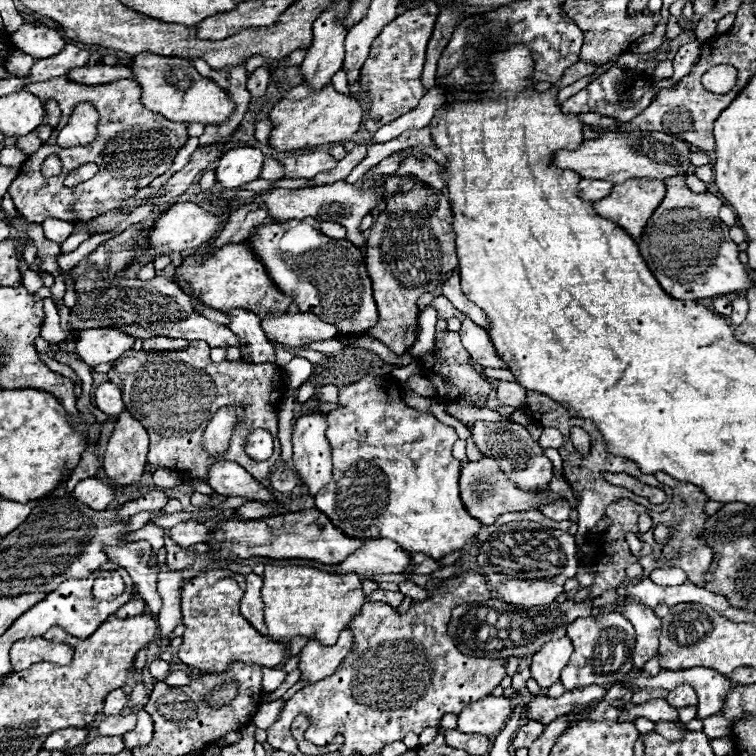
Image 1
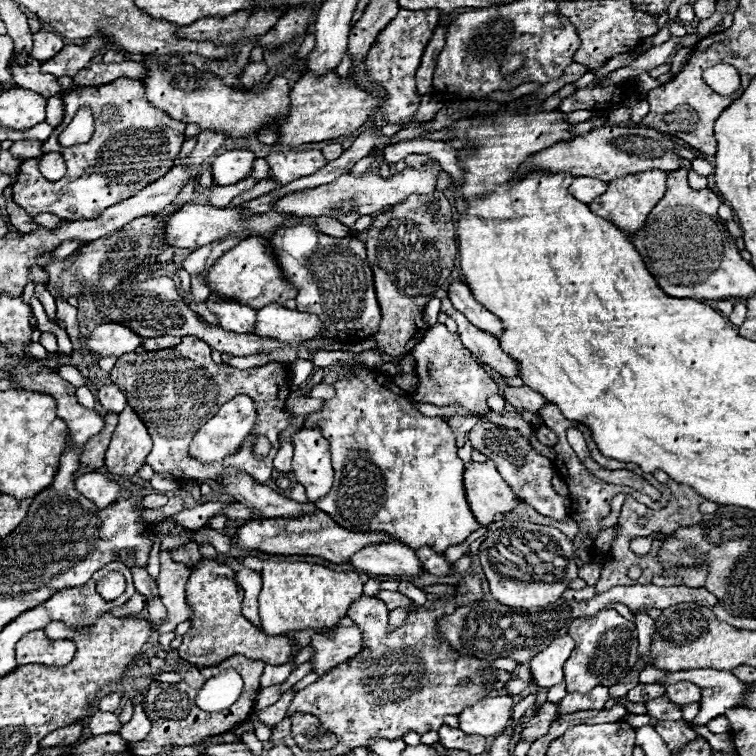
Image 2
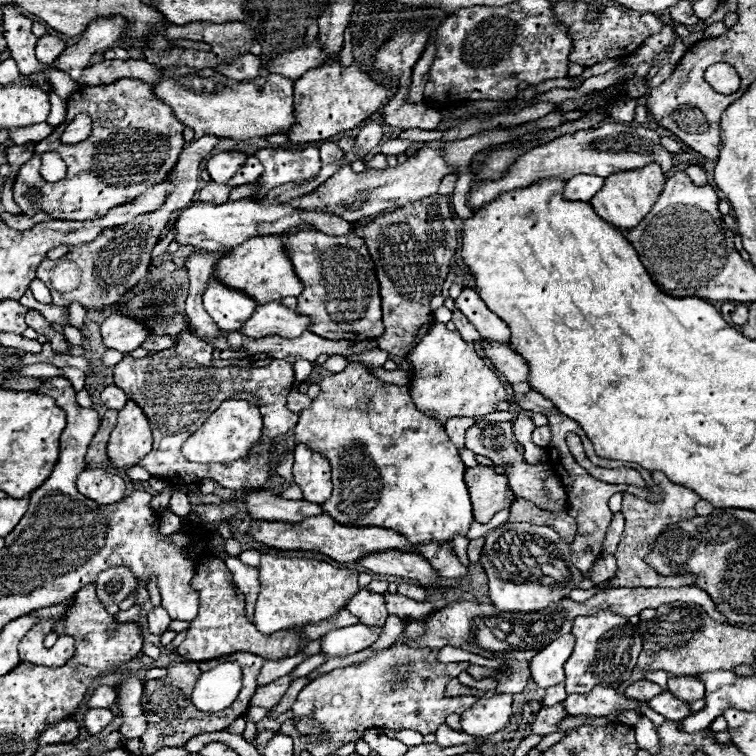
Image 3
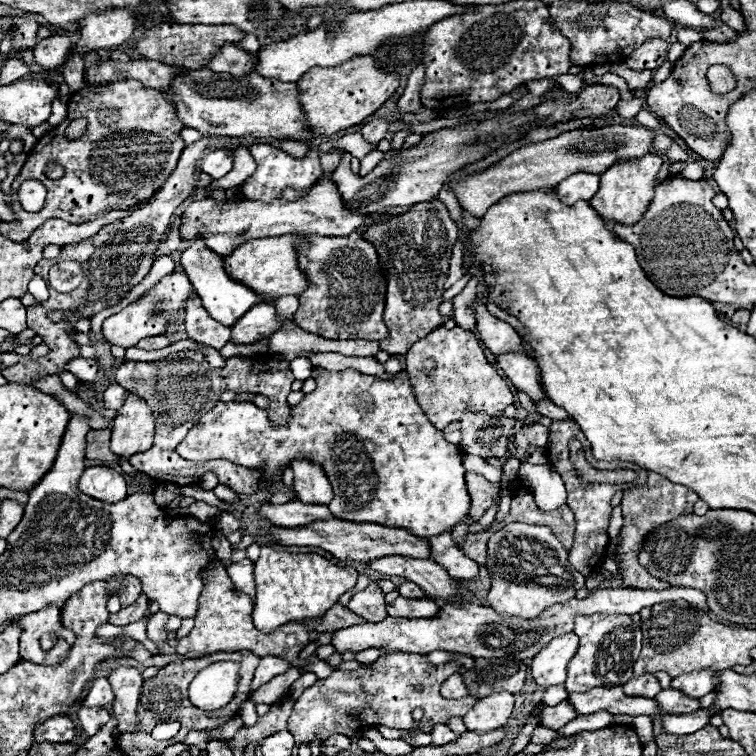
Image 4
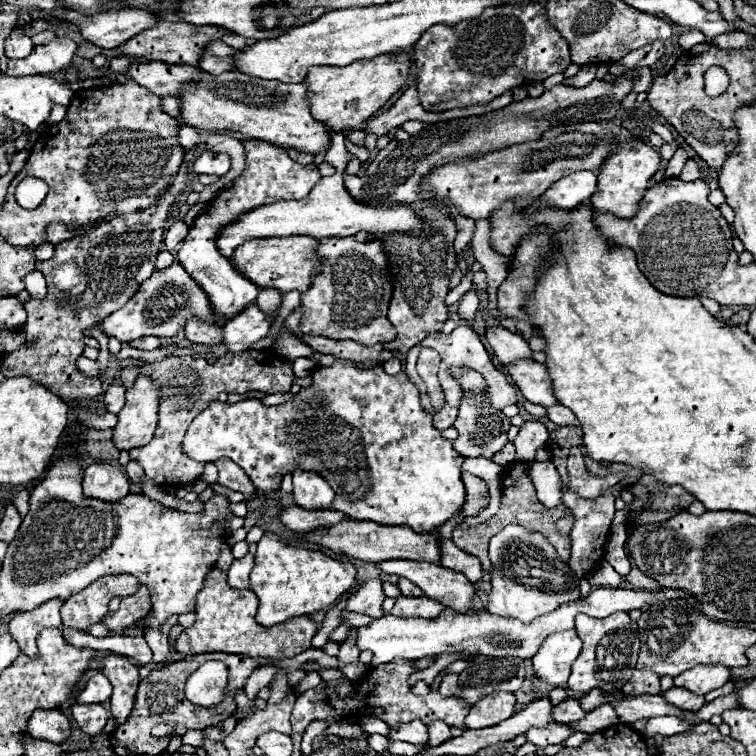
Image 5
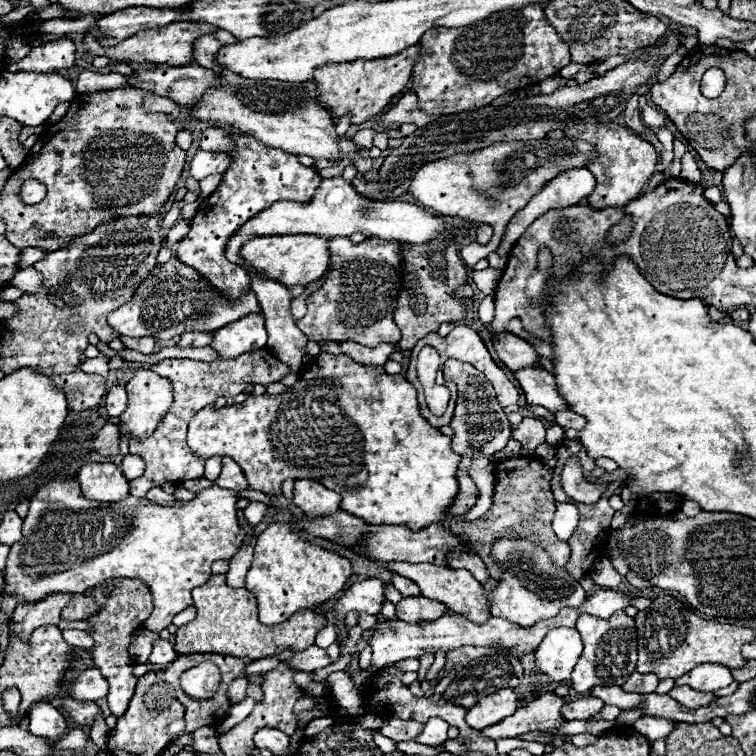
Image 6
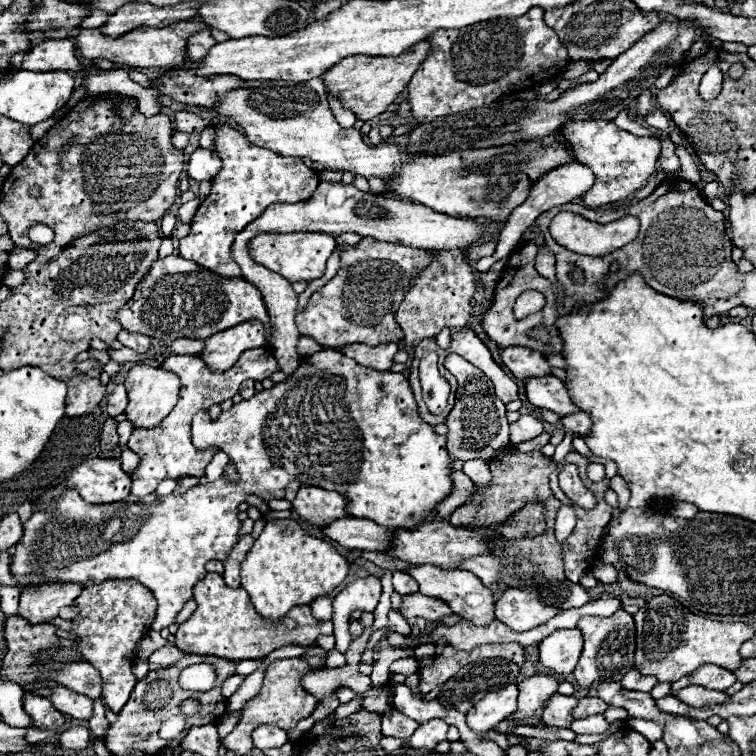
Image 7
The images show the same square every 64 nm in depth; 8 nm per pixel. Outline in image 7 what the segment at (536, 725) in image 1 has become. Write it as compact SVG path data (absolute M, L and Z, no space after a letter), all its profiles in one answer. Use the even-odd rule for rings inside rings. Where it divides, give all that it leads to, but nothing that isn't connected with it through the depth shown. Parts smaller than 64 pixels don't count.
M580 698L578 706L574 708L572 716L574 718L588 718L592 714L604 714L610 706L606 706L606 702L602 702L600 698Z

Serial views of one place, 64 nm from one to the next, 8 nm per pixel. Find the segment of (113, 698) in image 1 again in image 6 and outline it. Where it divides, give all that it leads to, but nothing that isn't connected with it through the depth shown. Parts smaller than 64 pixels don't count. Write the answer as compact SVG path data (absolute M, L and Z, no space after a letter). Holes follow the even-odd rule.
M86 668L70 676L66 682L66 688L70 696L80 700L92 700L92 702L106 698L108 694L108 682L102 678L102 674L96 668Z

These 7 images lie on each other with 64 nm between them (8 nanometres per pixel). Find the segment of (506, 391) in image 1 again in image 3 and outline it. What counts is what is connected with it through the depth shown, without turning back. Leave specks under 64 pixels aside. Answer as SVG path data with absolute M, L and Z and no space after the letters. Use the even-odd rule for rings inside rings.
M530 390L526 396L520 396L520 394L514 394L514 400L520 408L524 410L532 410L532 412L538 412L538 414L546 414L546 412L552 412L556 410L556 406L544 398L542 394L538 394L536 390Z

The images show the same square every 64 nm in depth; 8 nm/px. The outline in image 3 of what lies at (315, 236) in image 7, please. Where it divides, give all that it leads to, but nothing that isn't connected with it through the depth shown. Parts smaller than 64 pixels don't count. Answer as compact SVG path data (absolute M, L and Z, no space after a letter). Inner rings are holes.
M286 234L282 236L256 236L248 238L238 248L230 250L218 260L216 276L230 288L242 290L248 296L252 296L258 304L262 302L274 302L282 300L286 296L298 296L302 294L304 286L300 284L300 278L294 272L294 266L288 258L288 252L284 248Z

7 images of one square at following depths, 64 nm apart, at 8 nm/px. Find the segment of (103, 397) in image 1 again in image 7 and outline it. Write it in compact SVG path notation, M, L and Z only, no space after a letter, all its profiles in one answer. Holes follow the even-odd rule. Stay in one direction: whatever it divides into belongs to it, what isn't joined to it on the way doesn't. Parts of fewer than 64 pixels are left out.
M118 384L118 386L114 388L114 392L110 394L110 398L108 398L108 406L106 406L106 408L108 408L108 414L110 414L110 416L124 414L126 404L128 404L126 390L124 390L124 386L122 386L122 384Z

